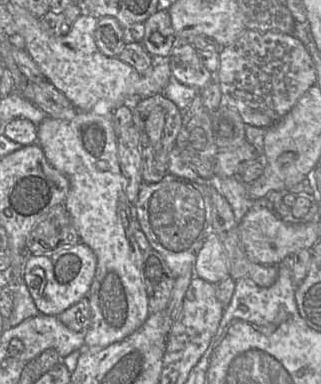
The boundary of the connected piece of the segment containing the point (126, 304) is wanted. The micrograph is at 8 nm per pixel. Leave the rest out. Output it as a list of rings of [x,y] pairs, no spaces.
[[[78,111],[71,120],[45,117],[37,126],[37,142],[46,159],[69,180],[69,191],[63,205],[69,212],[81,243],[92,249],[97,258],[96,271],[87,298],[91,310],[91,325],[85,332],[85,349],[102,348],[119,342],[134,333],[149,315],[148,299],[142,279],[142,251],[132,233],[133,205],[124,188],[118,160],[116,134],[109,113]]]

